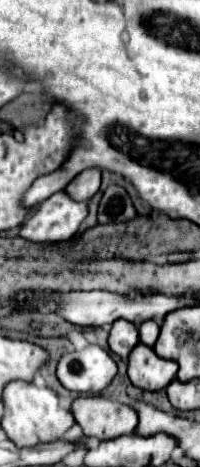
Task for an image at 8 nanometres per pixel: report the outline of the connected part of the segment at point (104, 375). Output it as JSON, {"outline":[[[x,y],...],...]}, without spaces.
{"outline":[[[99,345],[65,353],[57,365],[57,379],[69,391],[101,393],[117,373],[111,355]]]}

